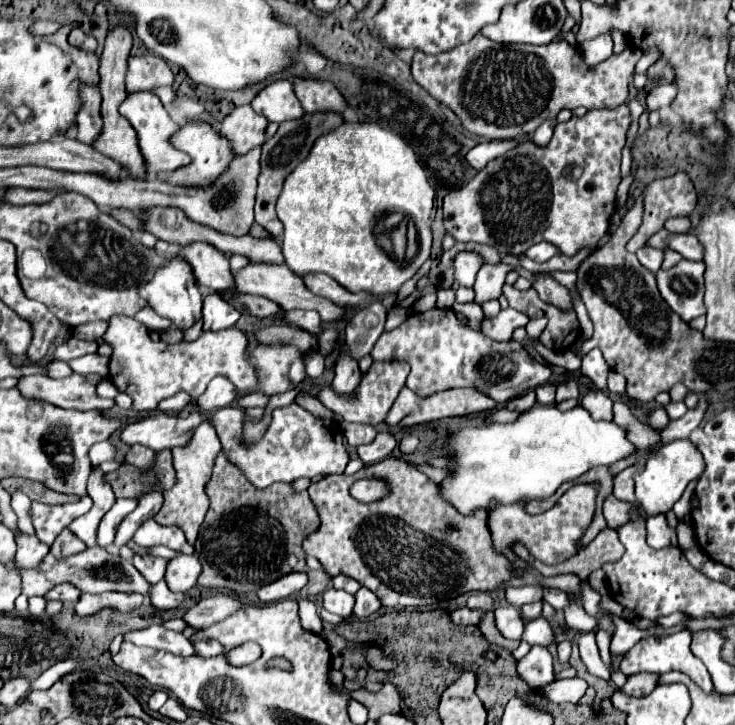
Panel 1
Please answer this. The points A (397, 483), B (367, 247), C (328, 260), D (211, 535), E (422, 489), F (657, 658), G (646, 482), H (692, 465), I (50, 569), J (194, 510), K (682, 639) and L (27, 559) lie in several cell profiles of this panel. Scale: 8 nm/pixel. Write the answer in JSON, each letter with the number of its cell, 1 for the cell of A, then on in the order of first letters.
{"A":1,"B":2,"C":2,"D":3,"E":1,"F":4,"G":5,"H":5,"I":6,"J":7,"K":4,"L":8}

